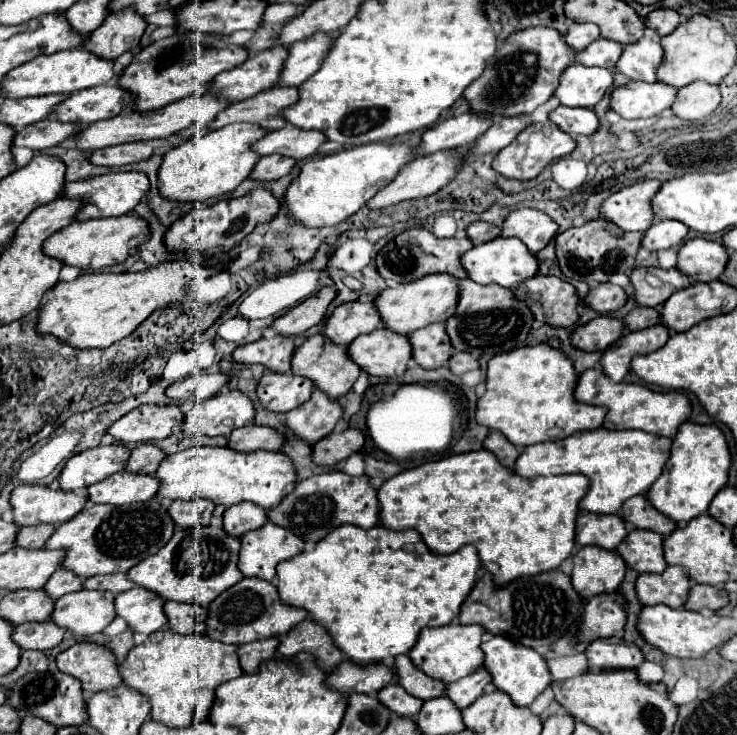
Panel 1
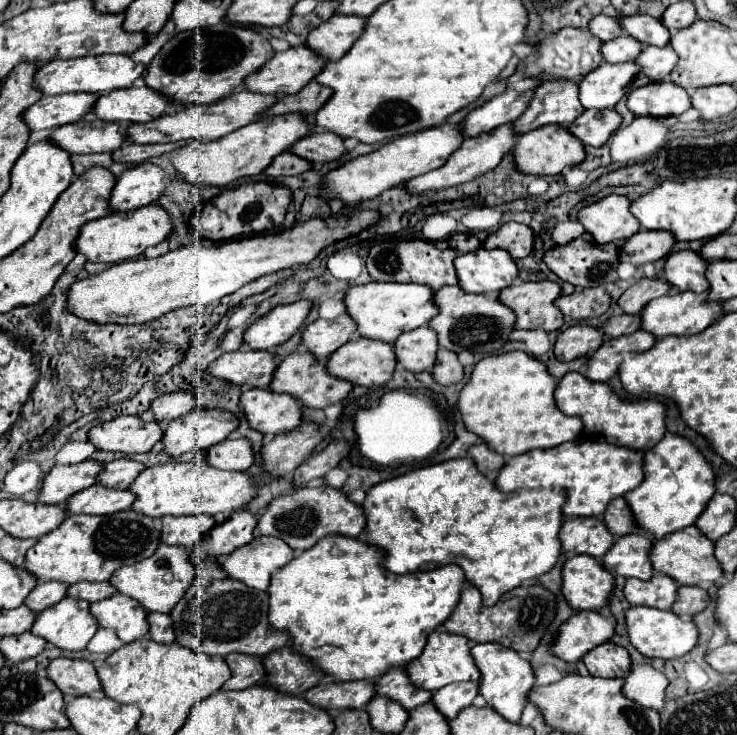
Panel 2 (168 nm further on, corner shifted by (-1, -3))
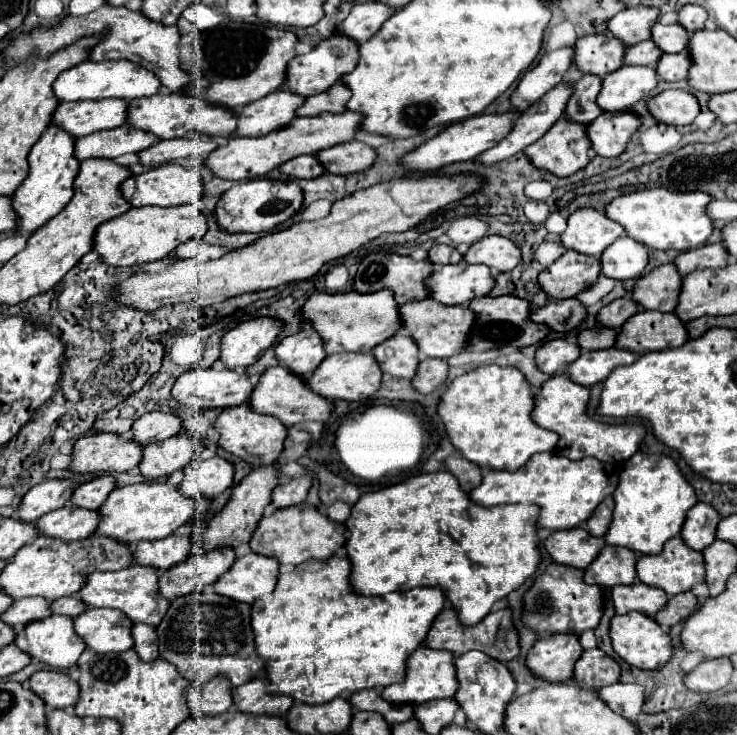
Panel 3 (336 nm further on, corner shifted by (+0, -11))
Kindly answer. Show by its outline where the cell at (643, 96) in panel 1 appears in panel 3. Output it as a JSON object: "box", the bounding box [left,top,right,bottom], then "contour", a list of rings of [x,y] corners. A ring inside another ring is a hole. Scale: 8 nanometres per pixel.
{"box":[648,89,700,125],"contour":[[[682,89],[662,91],[660,95],[648,101],[650,113],[668,125],[690,125],[700,113],[698,99]]]}

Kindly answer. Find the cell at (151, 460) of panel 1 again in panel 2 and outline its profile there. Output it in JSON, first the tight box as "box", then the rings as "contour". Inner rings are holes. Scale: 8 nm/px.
{"box":[97,459,145,489],"contour":[[[117,459],[117,461],[105,463],[105,471],[101,477],[97,477],[97,481],[107,487],[127,489],[141,471],[145,471],[143,463],[133,461],[133,459]]]}

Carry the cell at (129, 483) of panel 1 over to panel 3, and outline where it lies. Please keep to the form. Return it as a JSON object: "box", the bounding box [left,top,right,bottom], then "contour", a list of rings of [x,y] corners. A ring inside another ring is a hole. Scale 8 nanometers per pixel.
{"box":[36,507,96,541],"contour":[[[62,507],[36,521],[36,529],[42,537],[78,541],[96,531],[96,511],[80,511],[76,507]]]}

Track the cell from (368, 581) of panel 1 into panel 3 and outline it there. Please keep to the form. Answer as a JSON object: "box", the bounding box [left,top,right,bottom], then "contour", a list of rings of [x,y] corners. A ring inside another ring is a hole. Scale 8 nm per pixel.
{"box":[252,557,446,705],"contour":[[[332,557],[316,563],[302,563],[278,577],[276,589],[252,603],[252,631],[256,653],[264,659],[268,691],[288,695],[294,701],[322,705],[336,697],[348,697],[362,689],[384,689],[404,681],[408,655],[424,643],[426,633],[442,611],[446,597],[438,587],[416,587],[406,593],[382,597],[360,597],[350,587],[348,557]]]}

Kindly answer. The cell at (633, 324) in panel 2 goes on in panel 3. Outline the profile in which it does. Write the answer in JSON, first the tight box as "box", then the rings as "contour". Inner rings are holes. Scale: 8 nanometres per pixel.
{"box":[578,327,616,349],"contour":[[[592,327],[592,329],[582,329],[578,333],[578,345],[582,349],[608,349],[614,347],[616,341],[616,331],[606,329],[606,327]]]}

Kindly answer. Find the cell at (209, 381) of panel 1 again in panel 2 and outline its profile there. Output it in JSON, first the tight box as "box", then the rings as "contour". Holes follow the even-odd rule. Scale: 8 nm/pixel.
{"box":[151,391,197,423],"contour":[[[177,391],[177,393],[165,393],[159,395],[151,403],[151,411],[155,421],[169,423],[181,415],[187,415],[197,407],[197,397],[193,391]]]}

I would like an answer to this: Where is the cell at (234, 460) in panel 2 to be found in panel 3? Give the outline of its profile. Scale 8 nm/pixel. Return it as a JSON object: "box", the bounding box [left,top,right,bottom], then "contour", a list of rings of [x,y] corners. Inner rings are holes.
{"box":[178,457,234,499],"contour":[[[210,457],[206,461],[190,461],[184,467],[184,479],[178,483],[178,491],[192,499],[214,499],[228,487],[232,487],[234,467],[226,461]]]}

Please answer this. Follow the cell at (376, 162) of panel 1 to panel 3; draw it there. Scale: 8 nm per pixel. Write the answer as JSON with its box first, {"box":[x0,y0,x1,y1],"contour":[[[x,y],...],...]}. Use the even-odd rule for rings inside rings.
{"box":[404,109,520,171],"contour":[[[508,109],[508,111],[500,111],[500,113],[490,113],[490,115],[486,115],[486,113],[484,115],[474,115],[472,119],[452,123],[442,133],[438,133],[434,139],[426,141],[422,147],[408,153],[404,157],[404,165],[406,165],[408,171],[440,171],[442,167],[446,167],[450,163],[474,159],[480,153],[484,153],[486,149],[498,145],[512,131],[518,117],[520,117],[520,113]]]}

